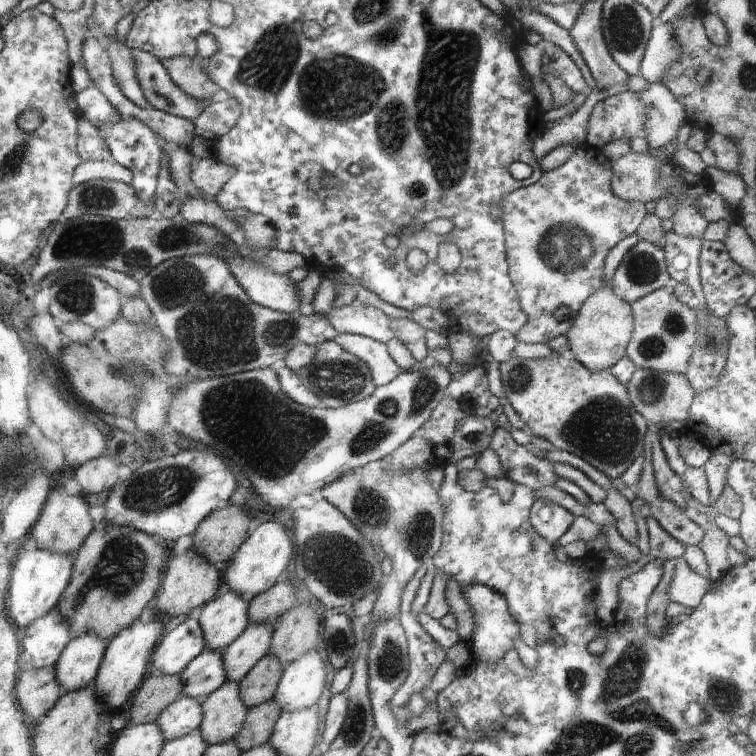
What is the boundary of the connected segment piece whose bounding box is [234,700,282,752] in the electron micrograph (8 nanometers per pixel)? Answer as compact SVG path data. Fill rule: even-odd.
M269 700L266 704L252 707L242 730L234 738L240 750L242 752L250 751L251 748L268 743L281 714L275 700Z

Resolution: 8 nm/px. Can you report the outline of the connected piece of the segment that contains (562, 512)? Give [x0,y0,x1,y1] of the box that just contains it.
[531,499,576,546]

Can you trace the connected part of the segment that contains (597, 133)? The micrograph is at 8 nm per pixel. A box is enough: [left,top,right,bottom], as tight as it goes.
[585,91,647,148]

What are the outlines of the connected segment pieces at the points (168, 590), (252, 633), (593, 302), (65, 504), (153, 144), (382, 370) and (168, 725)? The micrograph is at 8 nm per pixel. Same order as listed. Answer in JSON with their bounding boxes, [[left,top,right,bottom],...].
[[159,549,218,619],[222,625,273,682],[565,283,635,372],[32,488,96,557],[101,116,164,202],[334,333,408,387],[158,694,202,741]]

